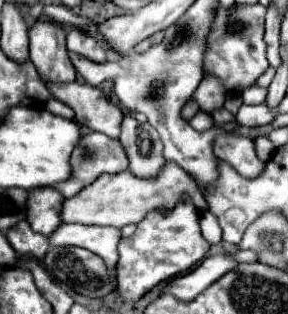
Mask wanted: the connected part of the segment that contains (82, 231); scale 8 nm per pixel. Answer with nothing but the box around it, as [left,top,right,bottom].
[50,224,120,268]

